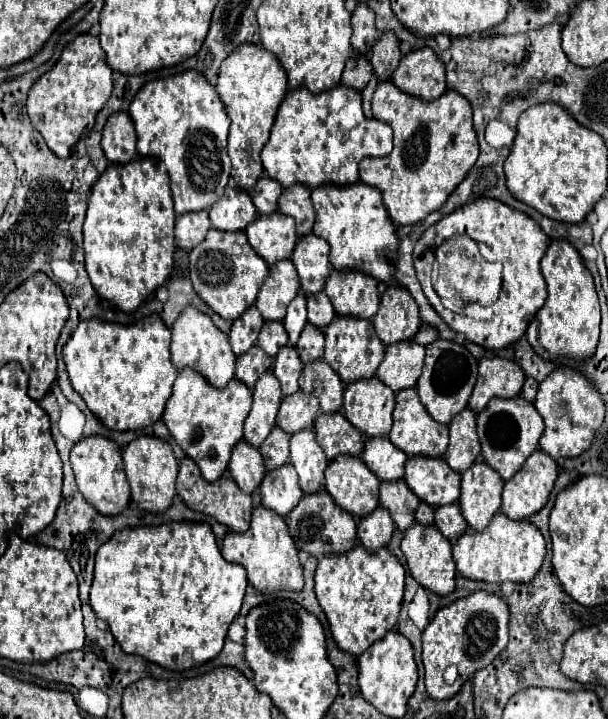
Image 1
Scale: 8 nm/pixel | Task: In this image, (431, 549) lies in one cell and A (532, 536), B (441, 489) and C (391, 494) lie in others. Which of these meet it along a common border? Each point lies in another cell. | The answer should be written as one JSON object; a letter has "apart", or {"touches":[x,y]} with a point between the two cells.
{"A":{"touches":[453,559]},"B":"apart","C":{"touches":[410,526]}}

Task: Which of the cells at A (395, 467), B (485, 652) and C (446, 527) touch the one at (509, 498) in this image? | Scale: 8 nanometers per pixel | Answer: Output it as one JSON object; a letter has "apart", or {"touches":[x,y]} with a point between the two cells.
{"A":"apart","B":"apart","C":"apart"}

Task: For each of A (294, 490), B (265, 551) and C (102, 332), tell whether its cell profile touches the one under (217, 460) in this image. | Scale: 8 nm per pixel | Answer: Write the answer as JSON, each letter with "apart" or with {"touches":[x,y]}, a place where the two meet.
{"A":"apart","B":"apart","C":{"touches":[170,395]}}

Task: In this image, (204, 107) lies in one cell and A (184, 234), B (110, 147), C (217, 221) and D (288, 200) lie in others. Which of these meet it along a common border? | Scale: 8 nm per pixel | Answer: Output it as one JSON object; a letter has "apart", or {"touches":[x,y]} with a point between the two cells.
{"A":{"touches":[192,210]},"B":{"touches":[135,133]},"C":{"touches":[218,199]},"D":"apart"}

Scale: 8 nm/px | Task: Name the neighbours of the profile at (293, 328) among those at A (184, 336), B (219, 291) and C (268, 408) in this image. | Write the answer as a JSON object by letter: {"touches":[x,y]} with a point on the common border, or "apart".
{"A":"apart","B":"apart","C":"apart"}

